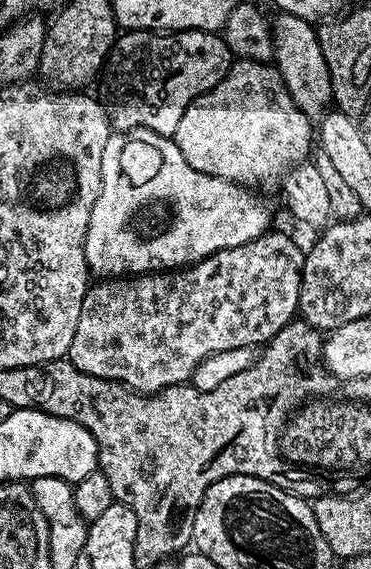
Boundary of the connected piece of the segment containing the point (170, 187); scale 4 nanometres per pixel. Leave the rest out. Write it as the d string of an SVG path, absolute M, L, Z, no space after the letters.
M131 129L125 133L116 131L111 134L106 143L106 151L102 151L102 179L98 199L94 199L94 207L90 211L90 219L84 236L84 250L86 251L86 263L89 270L100 279L119 279L125 275L139 275L153 271L175 271L181 267L196 264L223 249L238 247L242 243L250 243L258 239L262 234L269 232L272 217L264 206L260 197L255 197L255 192L243 185L235 185L226 179L218 179L214 175L206 175L202 171L194 171L186 159L182 159L182 151L178 151L175 140L171 137L163 137L149 129Z

